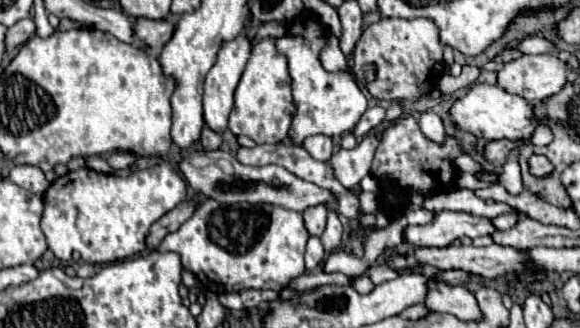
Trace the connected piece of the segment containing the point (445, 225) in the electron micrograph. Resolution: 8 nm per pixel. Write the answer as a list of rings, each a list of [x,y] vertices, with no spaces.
[[[443,210],[437,212],[429,224],[423,226],[405,226],[403,228],[403,242],[409,246],[449,246],[453,240],[469,236],[485,236],[495,232],[495,226],[489,218],[465,214],[465,212],[451,212]]]

